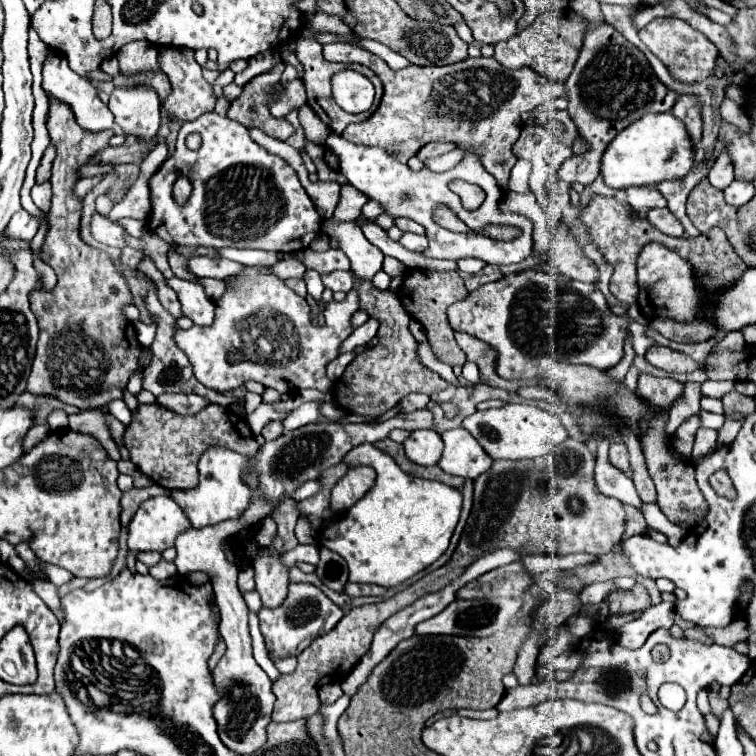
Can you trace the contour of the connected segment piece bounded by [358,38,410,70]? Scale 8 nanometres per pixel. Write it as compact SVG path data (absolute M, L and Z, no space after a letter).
M358 38L360 40L360 46L364 46L366 50L374 52L376 56L380 56L392 70L400 70L400 68L406 68L410 62L404 60L404 56L396 54L394 50L388 50L386 46L382 46L380 42L372 42L372 40L364 40L364 38Z

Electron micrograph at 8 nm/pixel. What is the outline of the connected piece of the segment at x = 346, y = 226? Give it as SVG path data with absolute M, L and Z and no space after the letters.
M328 218L324 225L328 227L329 237L336 239L340 249L348 256L351 269L358 278L372 278L382 268L384 254L368 242L356 220L336 222L334 218Z

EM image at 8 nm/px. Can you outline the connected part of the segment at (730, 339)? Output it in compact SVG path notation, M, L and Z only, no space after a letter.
M728 332L728 334L718 342L718 346L714 346L710 356L714 356L714 353L720 349L740 351L744 346L746 346L746 342L744 342L744 338L742 338L742 334L740 334L740 332Z

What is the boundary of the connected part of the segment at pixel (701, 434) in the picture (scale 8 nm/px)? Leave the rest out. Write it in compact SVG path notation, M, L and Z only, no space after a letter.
M700 428L695 435L691 457L698 458L698 456L710 452L714 448L716 440L718 440L718 432L716 430Z

